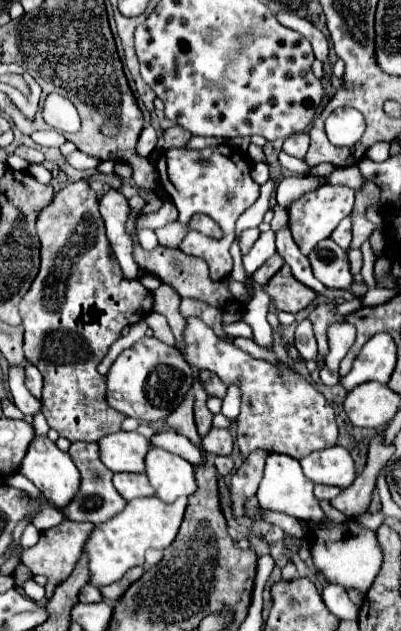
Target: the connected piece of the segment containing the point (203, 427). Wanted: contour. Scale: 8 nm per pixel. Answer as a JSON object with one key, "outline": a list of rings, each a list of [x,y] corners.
{"outline":[[[194,377],[194,397],[196,397],[196,405],[194,405],[194,415],[196,415],[196,427],[198,427],[198,433],[200,437],[204,437],[210,429],[212,429],[212,413],[208,411],[206,407],[206,391],[200,387],[198,383],[198,377]]]}

